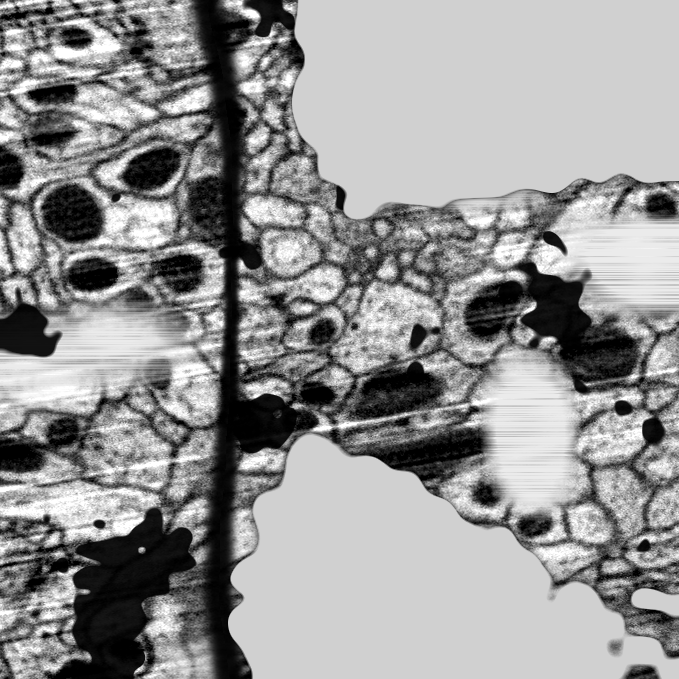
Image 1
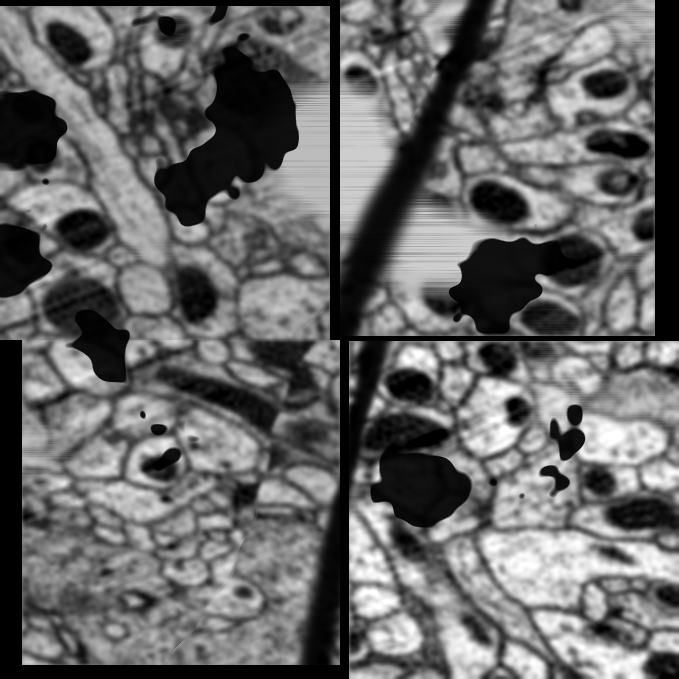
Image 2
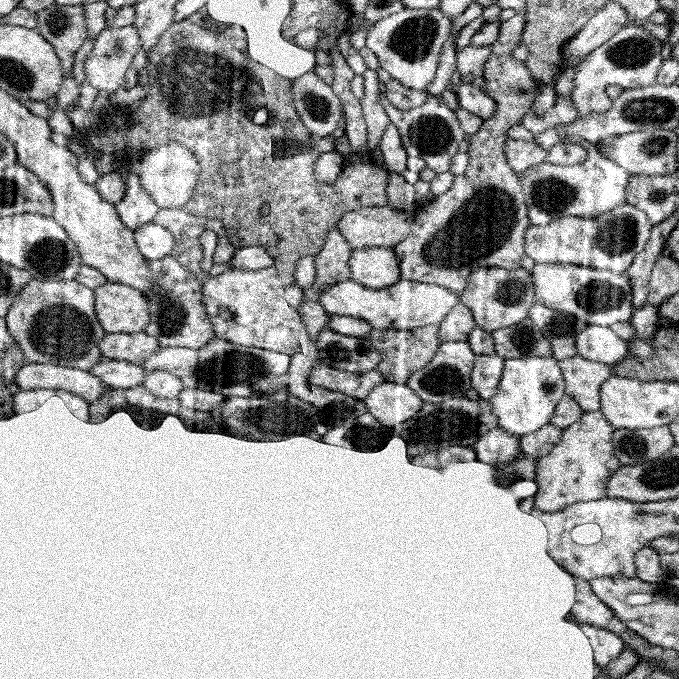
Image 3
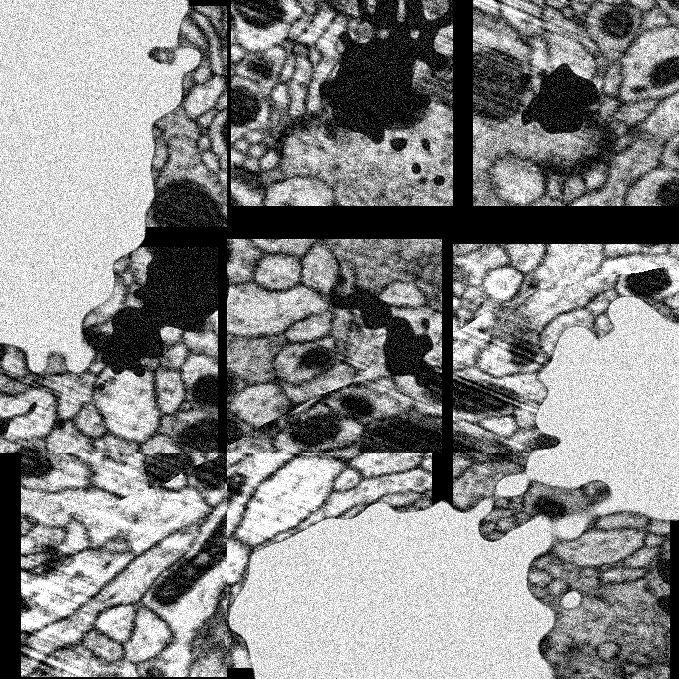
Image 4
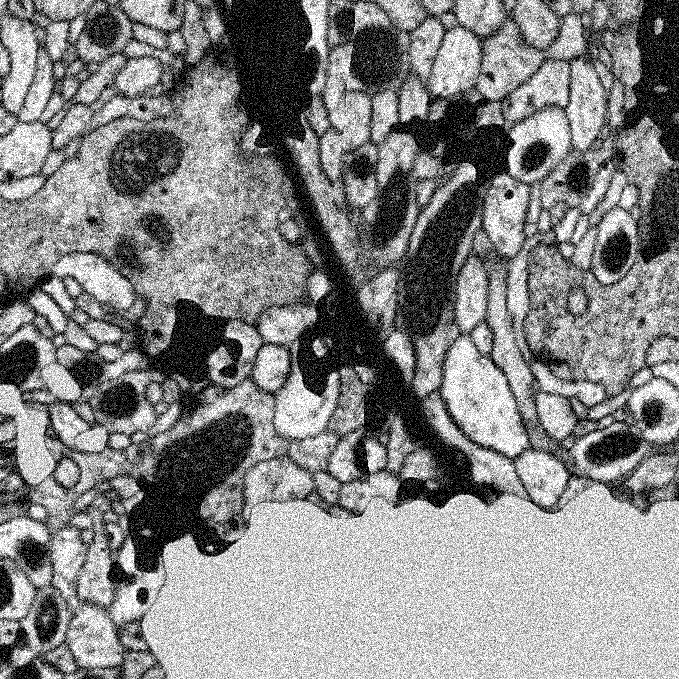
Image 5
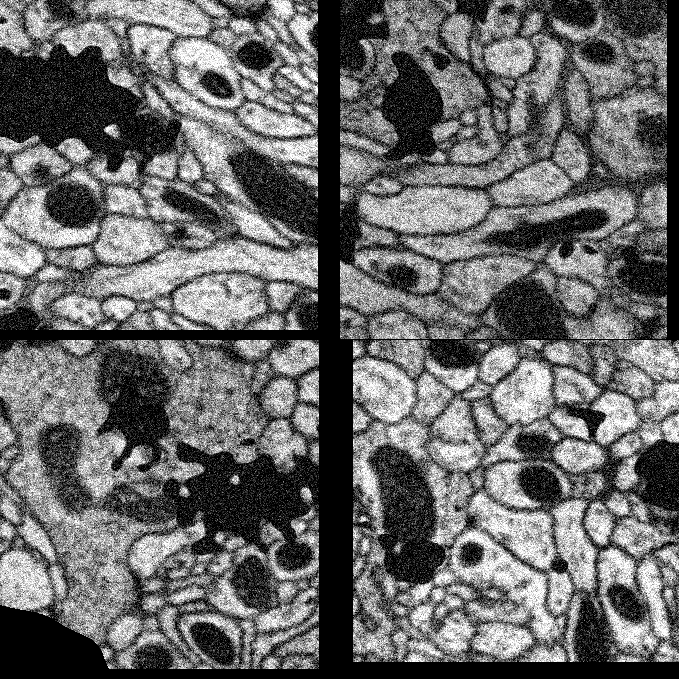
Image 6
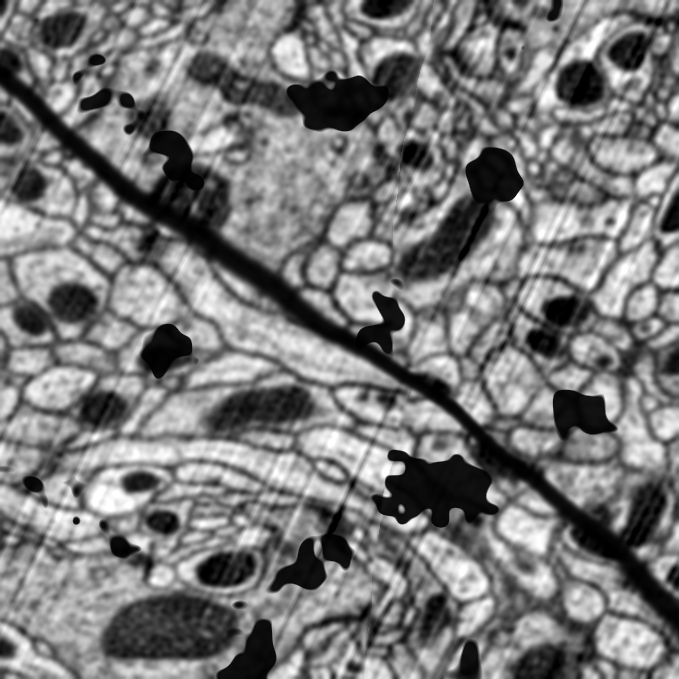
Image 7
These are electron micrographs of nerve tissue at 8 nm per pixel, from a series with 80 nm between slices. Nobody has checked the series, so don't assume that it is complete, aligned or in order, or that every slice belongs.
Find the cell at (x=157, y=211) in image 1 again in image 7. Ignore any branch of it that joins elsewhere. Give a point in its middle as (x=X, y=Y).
(x=580, y=263)

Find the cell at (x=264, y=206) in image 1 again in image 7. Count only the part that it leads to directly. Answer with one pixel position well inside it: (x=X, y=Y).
(x=351, y=222)

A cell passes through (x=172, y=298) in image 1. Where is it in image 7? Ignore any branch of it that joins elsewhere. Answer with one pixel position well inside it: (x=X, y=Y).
(x=470, y=310)

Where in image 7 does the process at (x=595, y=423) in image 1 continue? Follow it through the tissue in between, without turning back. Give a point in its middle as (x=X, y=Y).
(x=58, y=389)

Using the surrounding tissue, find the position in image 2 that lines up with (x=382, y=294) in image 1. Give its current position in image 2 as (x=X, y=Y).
(x=317, y=288)

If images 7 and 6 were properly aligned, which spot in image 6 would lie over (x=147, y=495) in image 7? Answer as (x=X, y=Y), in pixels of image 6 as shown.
(x=228, y=76)

